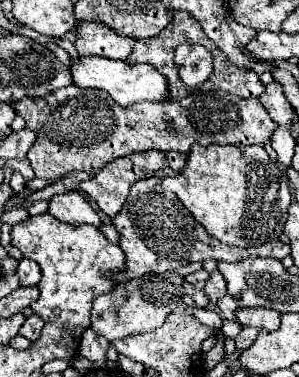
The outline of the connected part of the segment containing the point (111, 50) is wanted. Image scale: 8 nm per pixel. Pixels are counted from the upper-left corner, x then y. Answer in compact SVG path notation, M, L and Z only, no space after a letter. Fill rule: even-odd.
M79 23L77 25L75 47L81 59L101 55L101 57L125 61L127 55L131 55L133 43L135 43L133 39L107 31L103 23Z

